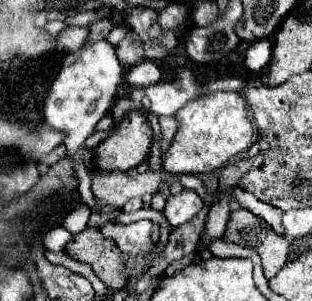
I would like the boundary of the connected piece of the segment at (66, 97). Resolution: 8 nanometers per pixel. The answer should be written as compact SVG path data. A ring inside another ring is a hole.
M96 41L96 43L86 43L82 49L76 53L68 53L62 61L62 69L58 77L54 79L46 99L44 99L44 121L58 131L66 133L64 145L68 153L76 161L74 168L79 179L78 194L83 203L92 208L94 205L94 195L91 190L91 174L87 171L80 157L77 155L78 149L84 145L84 141L96 131L98 121L110 111L118 85L122 81L122 65L114 53L114 45L108 41Z

